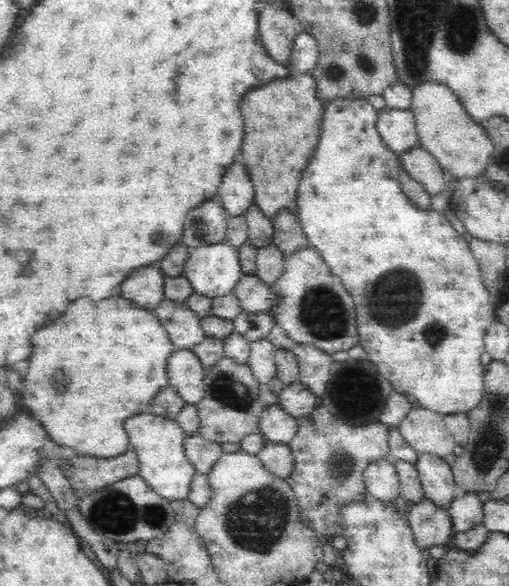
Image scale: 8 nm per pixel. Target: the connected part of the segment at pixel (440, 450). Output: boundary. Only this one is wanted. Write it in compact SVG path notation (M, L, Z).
M412 406L396 427L418 456L429 454L445 458L456 445L444 415L427 408Z

